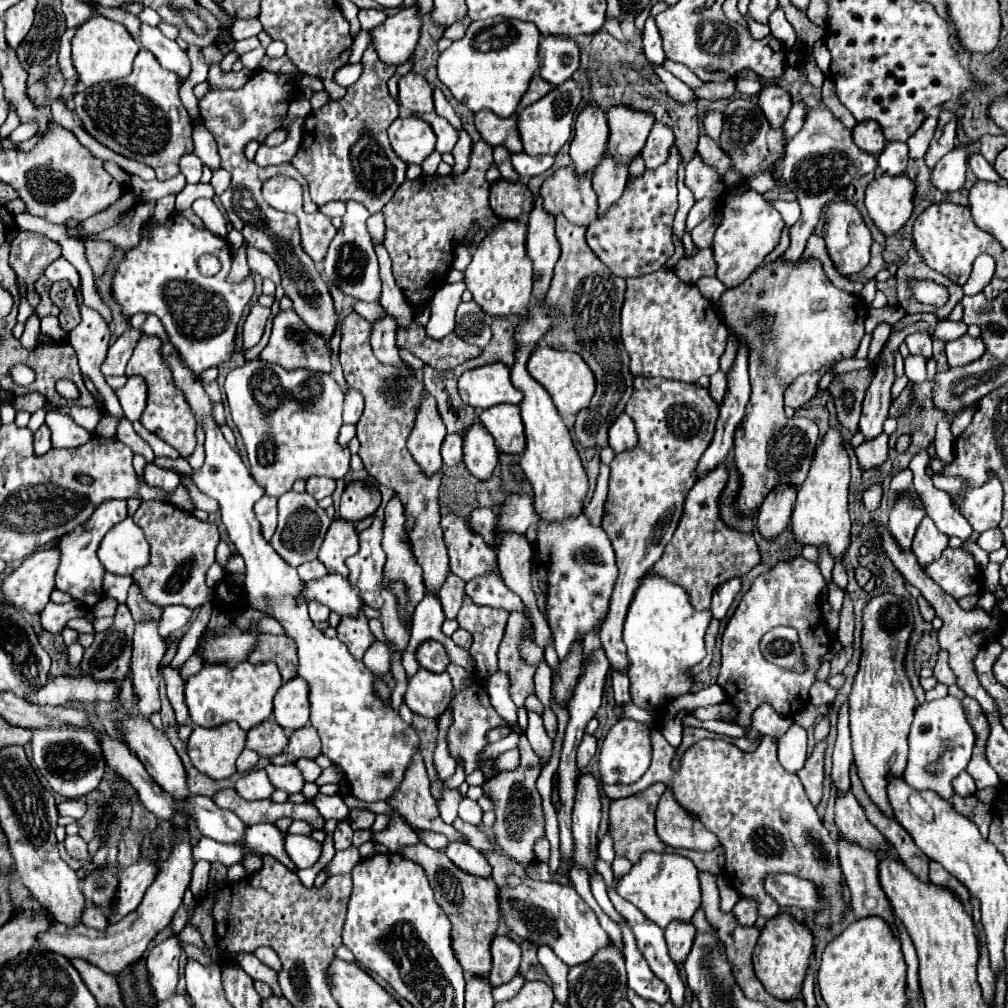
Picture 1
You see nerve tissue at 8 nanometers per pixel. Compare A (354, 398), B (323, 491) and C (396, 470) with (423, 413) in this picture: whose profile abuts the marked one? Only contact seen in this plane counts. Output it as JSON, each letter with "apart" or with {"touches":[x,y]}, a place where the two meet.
{"A":"apart","B":"apart","C":{"touches":[406,442]}}

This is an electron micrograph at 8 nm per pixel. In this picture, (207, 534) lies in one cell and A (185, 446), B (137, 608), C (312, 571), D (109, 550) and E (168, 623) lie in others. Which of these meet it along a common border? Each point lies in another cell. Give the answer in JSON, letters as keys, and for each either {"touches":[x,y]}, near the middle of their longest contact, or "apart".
{"A":"apart","B":{"touches":[145,598]},"C":"apart","D":{"touches":[146,541]},"E":{"touches":[180,604]}}

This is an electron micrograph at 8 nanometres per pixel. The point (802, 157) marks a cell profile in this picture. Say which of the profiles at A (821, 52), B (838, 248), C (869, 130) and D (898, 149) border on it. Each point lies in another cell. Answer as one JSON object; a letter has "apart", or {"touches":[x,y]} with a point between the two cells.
{"A":"apart","B":{"touches":[824,209]},"C":{"touches":[859,146]},"D":{"touches":[877,164]}}

